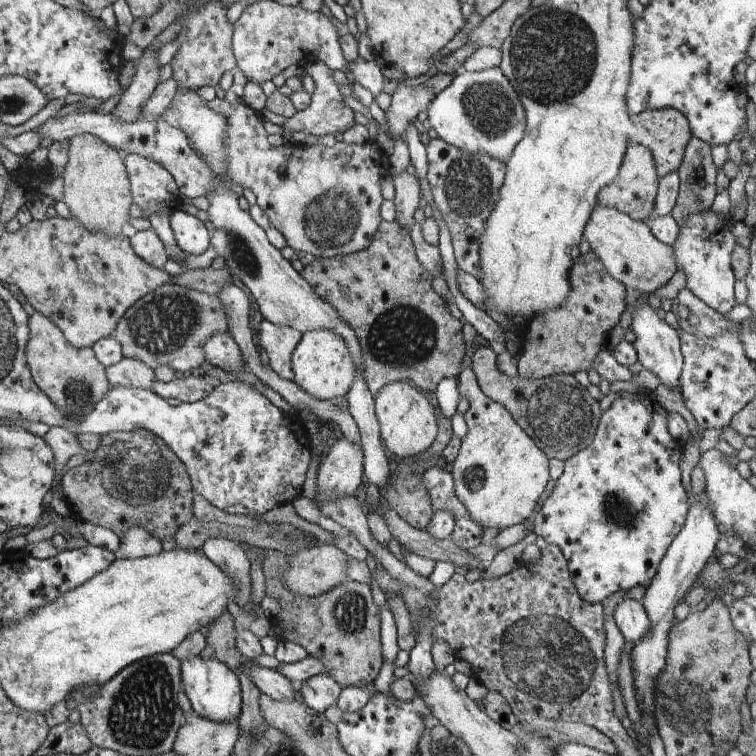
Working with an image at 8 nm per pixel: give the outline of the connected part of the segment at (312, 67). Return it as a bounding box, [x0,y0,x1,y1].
[283,62,356,139]

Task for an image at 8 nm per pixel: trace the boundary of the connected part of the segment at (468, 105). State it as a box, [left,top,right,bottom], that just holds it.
[428,66,527,164]

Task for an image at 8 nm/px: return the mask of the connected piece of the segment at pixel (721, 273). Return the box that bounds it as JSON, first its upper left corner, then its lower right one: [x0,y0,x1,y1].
[672,210,737,315]

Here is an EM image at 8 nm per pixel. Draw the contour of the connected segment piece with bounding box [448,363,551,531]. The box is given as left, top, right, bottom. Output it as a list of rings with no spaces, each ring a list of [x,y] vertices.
[[[472,363],[457,376],[458,392],[468,400],[468,410],[464,414],[467,434],[462,440],[456,460],[448,468],[454,478],[454,492],[462,506],[468,510],[470,518],[480,524],[480,528],[498,528],[499,531],[526,522],[534,514],[536,506],[550,478],[548,456],[538,448],[536,441],[517,423],[505,405],[498,404],[482,392],[477,383],[477,375]]]

